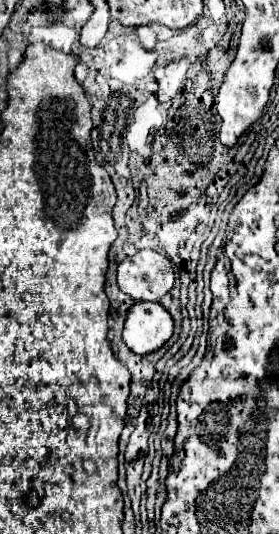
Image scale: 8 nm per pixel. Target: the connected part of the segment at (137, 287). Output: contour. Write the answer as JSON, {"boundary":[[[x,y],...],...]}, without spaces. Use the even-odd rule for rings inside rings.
{"boundary":[[[140,250],[120,262],[118,286],[138,302],[160,302],[174,286],[172,264],[156,250]]]}

